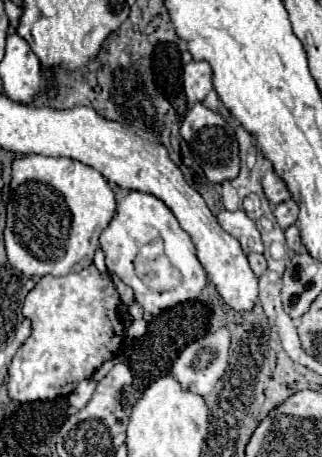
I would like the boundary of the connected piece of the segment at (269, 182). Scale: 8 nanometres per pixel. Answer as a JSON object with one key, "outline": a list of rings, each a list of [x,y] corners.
{"outline":[[[268,169],[268,171],[264,173],[262,187],[264,187],[264,193],[266,193],[266,197],[268,197],[268,201],[270,201],[272,205],[278,205],[278,203],[288,201],[288,199],[292,197],[290,191],[288,191],[288,187],[286,187],[286,183],[282,181],[282,177],[276,175],[274,169]]]}

